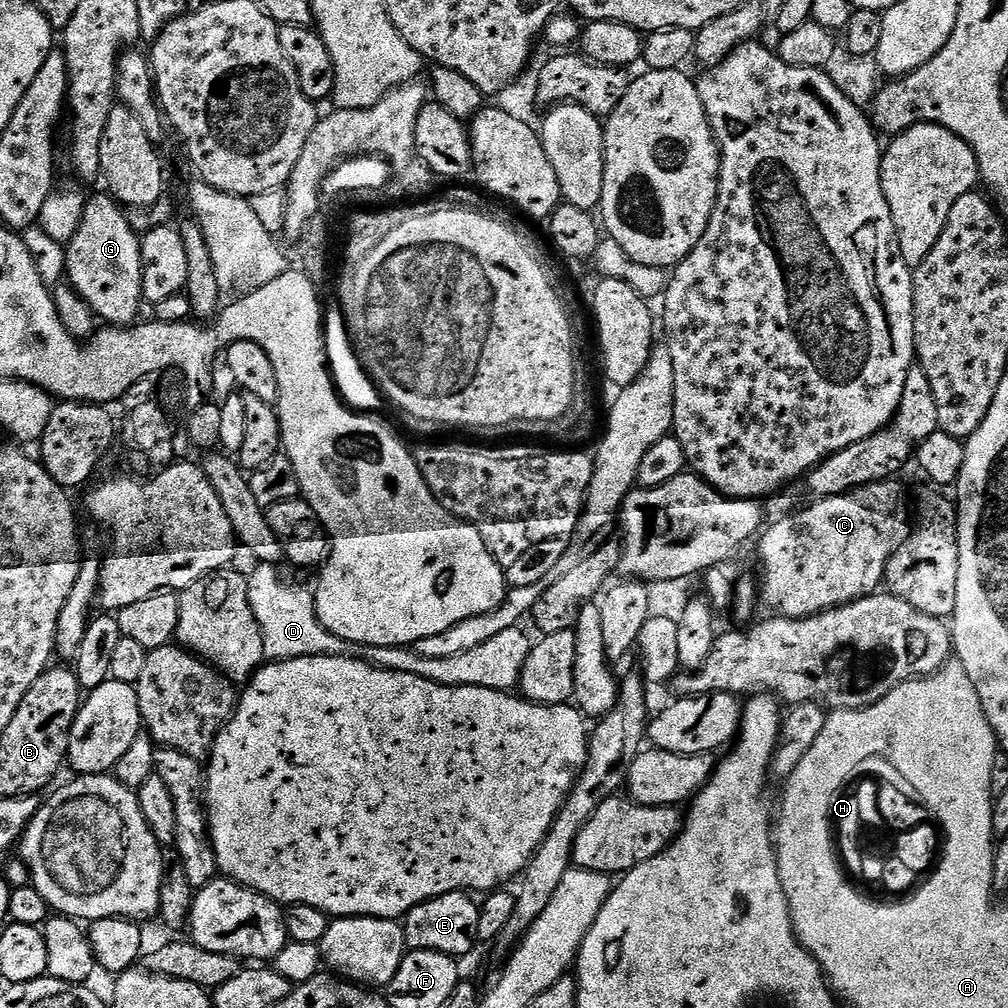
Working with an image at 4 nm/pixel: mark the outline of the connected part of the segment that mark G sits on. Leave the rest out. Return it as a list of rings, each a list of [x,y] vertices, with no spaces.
[[[111,195],[87,201],[80,229],[70,242],[67,271],[71,283],[87,301],[92,312],[101,316],[132,316],[144,300],[144,254],[142,240],[132,229],[125,209]]]

